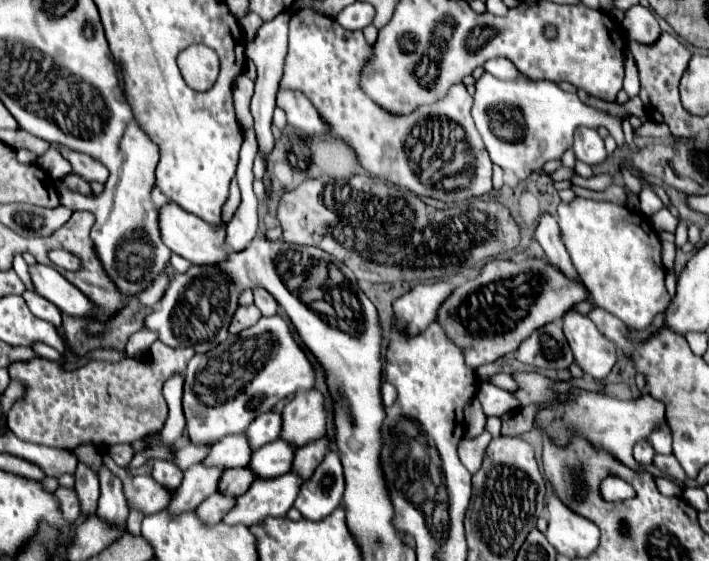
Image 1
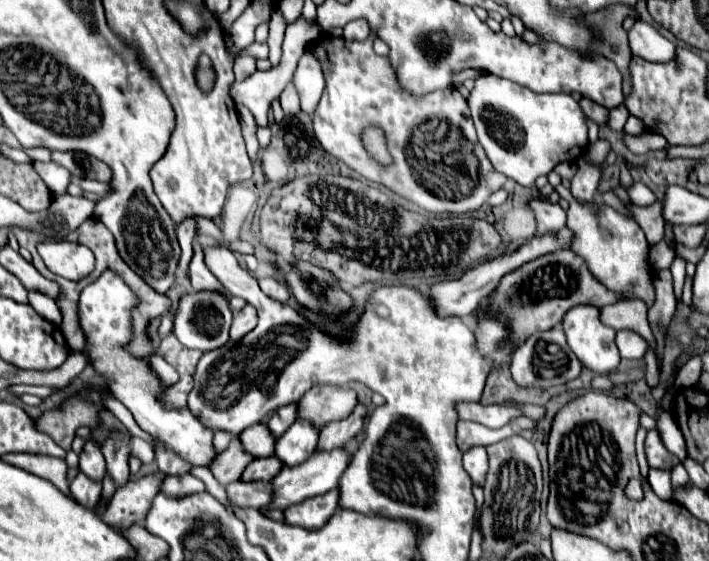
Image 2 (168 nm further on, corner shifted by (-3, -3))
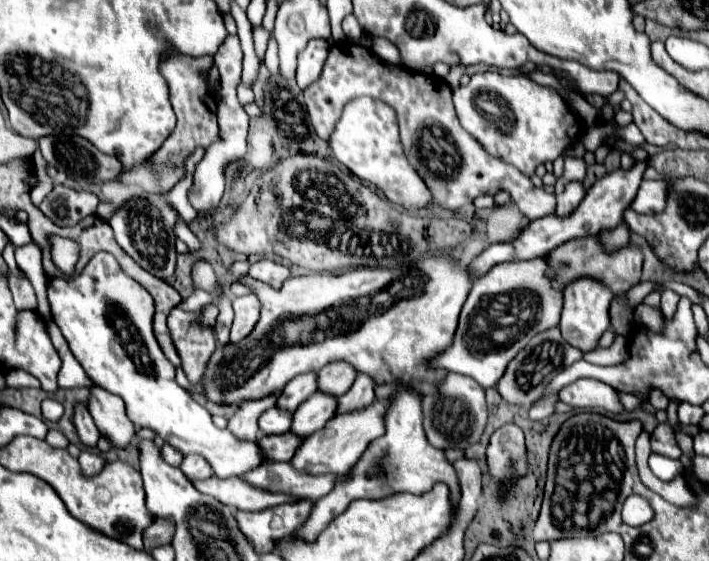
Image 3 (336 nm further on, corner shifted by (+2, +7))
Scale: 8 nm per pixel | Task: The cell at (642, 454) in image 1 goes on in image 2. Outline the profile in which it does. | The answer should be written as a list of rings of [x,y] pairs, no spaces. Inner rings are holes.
[[[649,431],[645,439],[645,451],[647,451],[647,461],[651,467],[659,469],[673,469],[677,463],[681,463],[673,453],[669,453],[659,437],[657,431]]]

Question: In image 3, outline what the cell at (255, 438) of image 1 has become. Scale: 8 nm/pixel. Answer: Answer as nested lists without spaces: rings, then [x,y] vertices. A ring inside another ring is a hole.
[[[316,373],[294,377],[294,381],[290,381],[290,385],[286,385],[286,389],[282,389],[282,393],[278,395],[276,407],[288,413],[294,413],[294,409],[302,401],[306,401],[314,391],[316,391]]]

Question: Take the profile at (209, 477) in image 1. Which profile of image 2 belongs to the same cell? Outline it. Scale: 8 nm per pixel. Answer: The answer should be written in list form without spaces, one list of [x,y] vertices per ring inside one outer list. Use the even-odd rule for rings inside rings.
[[[235,435],[229,443],[229,447],[217,455],[217,459],[211,465],[211,473],[215,475],[215,479],[219,479],[219,483],[229,485],[231,481],[241,479],[247,463],[251,463],[253,457],[247,455],[247,451],[243,451],[239,437]]]

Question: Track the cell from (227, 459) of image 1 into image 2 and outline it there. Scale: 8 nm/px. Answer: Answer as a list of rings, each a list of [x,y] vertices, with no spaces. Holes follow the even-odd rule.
[[[257,423],[255,427],[247,427],[241,435],[243,447],[253,455],[253,457],[269,457],[275,453],[275,435],[271,435],[269,427],[265,423]]]

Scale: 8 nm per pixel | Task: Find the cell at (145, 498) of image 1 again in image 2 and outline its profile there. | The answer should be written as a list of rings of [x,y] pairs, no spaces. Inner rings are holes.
[[[173,475],[173,477],[167,477],[163,481],[163,487],[161,491],[165,495],[171,495],[173,499],[181,497],[181,495],[191,495],[191,493],[203,493],[205,491],[205,483],[193,475]]]

